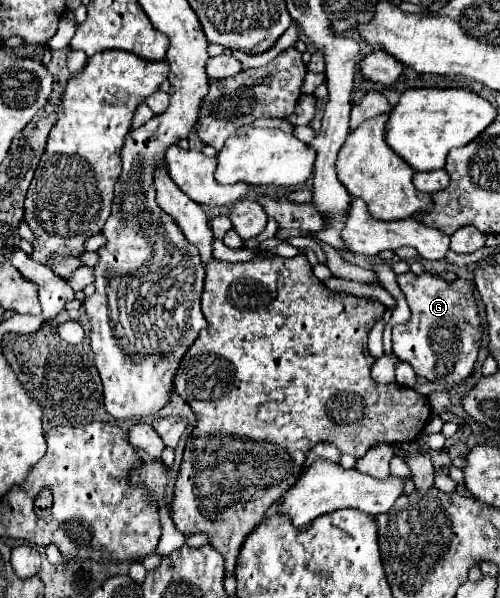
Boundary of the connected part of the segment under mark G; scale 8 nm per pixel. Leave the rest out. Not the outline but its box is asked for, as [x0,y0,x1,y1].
[393,273,483,383]

